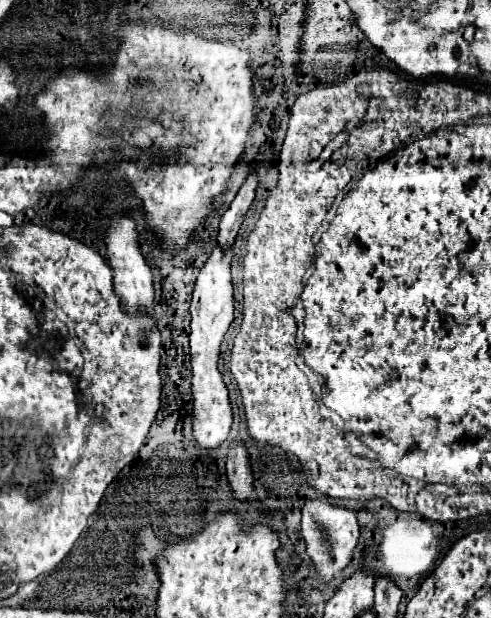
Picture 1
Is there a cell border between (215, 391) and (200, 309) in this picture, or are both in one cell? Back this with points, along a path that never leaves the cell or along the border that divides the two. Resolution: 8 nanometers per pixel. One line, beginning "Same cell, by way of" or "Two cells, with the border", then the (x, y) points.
Same cell, by way of (208, 369)

